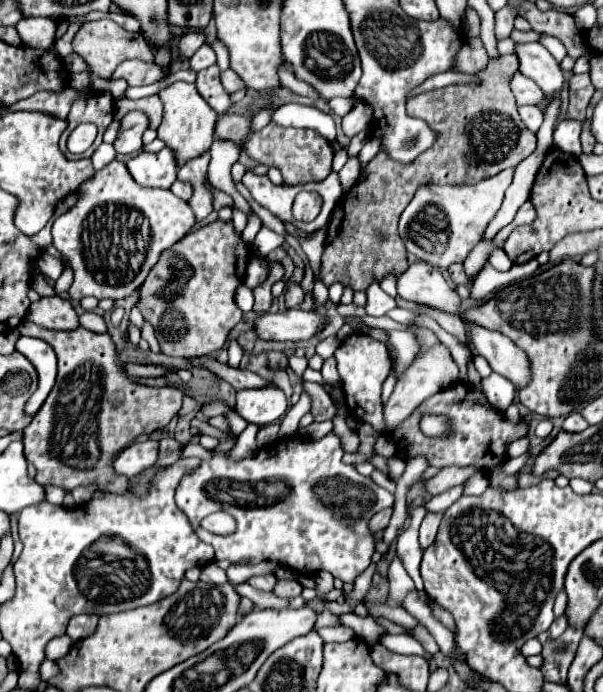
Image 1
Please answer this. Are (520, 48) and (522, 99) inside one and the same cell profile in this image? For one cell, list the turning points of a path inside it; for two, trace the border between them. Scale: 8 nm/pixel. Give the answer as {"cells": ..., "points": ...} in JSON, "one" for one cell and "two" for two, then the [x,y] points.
{"cells":"two","points":[[518,72],[521,72],[523,75],[526,75],[527,77],[530,77],[530,80],[533,80],[542,89],[542,92],[544,94]]}

